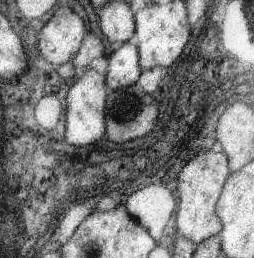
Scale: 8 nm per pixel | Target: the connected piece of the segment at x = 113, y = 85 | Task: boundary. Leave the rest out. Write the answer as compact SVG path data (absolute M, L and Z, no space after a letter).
M130 43L122 45L118 51L112 51L108 61L110 63L108 63L106 77L108 77L110 91L120 91L136 85L144 71L138 45L130 45Z

